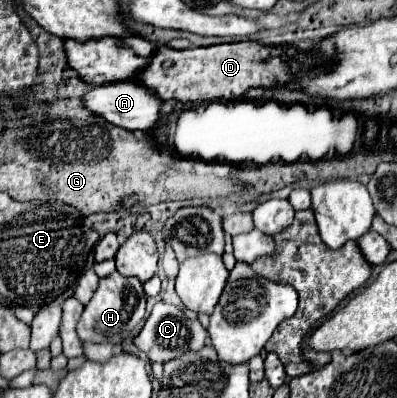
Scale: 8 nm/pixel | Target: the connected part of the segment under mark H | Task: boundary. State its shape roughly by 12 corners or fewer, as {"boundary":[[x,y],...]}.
{"boundary":[[136,277],[100,279],[76,327],[82,341],[122,343],[144,319]]}

